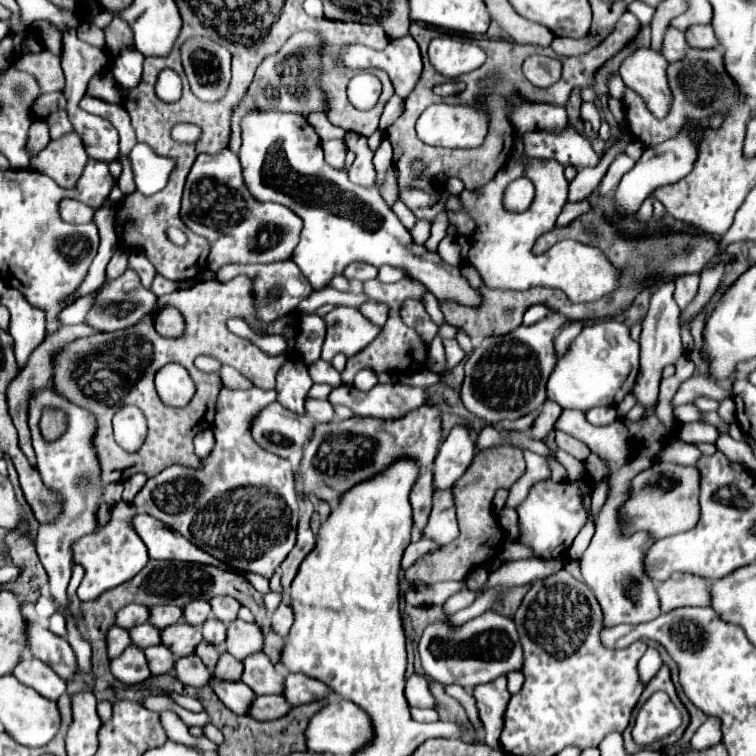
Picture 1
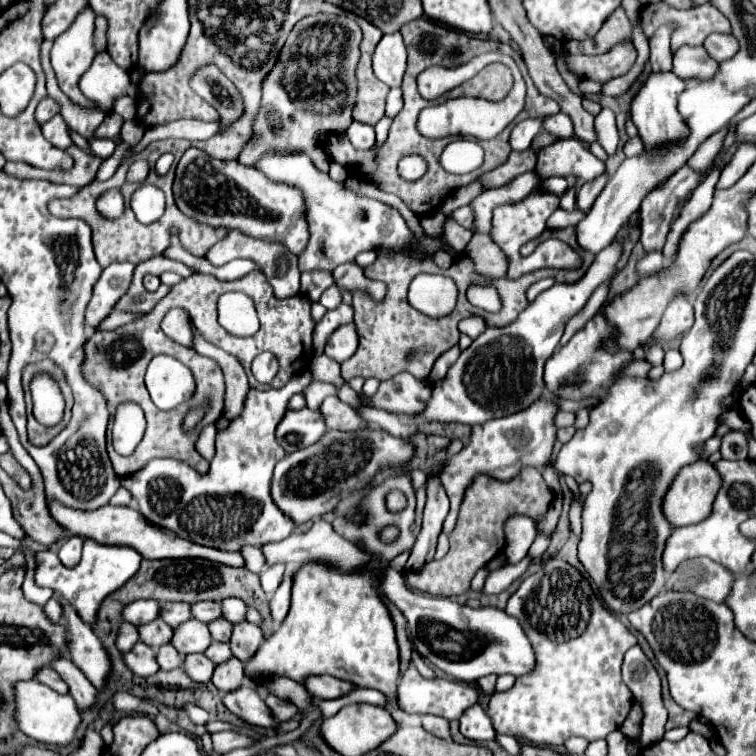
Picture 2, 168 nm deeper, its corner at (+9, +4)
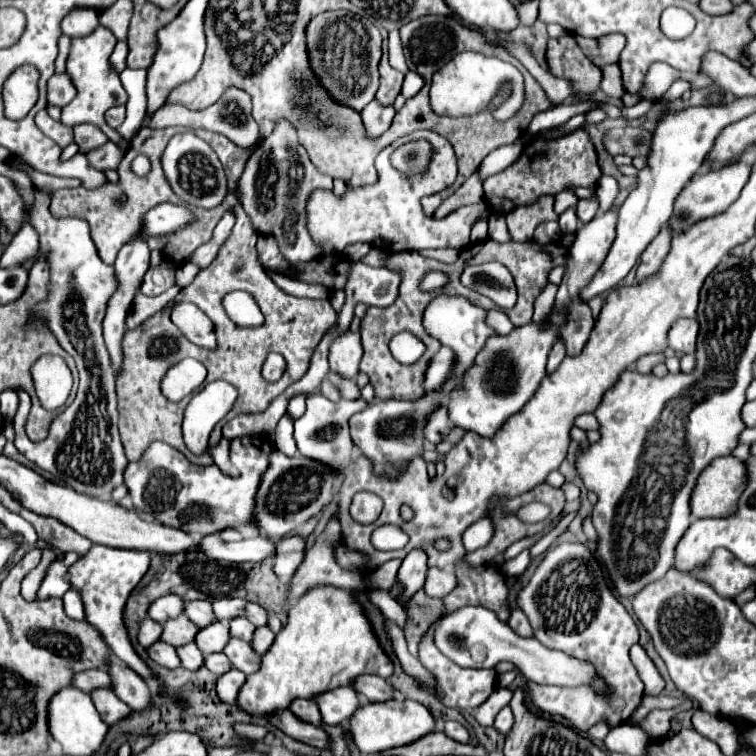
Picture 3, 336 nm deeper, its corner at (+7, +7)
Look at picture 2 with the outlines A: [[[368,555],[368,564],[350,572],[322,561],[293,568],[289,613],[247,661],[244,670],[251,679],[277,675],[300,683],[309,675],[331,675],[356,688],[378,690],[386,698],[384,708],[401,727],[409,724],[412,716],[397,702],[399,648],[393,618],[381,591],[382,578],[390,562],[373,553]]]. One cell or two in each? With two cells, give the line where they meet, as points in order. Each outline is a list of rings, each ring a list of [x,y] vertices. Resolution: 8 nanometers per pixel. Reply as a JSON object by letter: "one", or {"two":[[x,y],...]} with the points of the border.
{"A":"one"}

